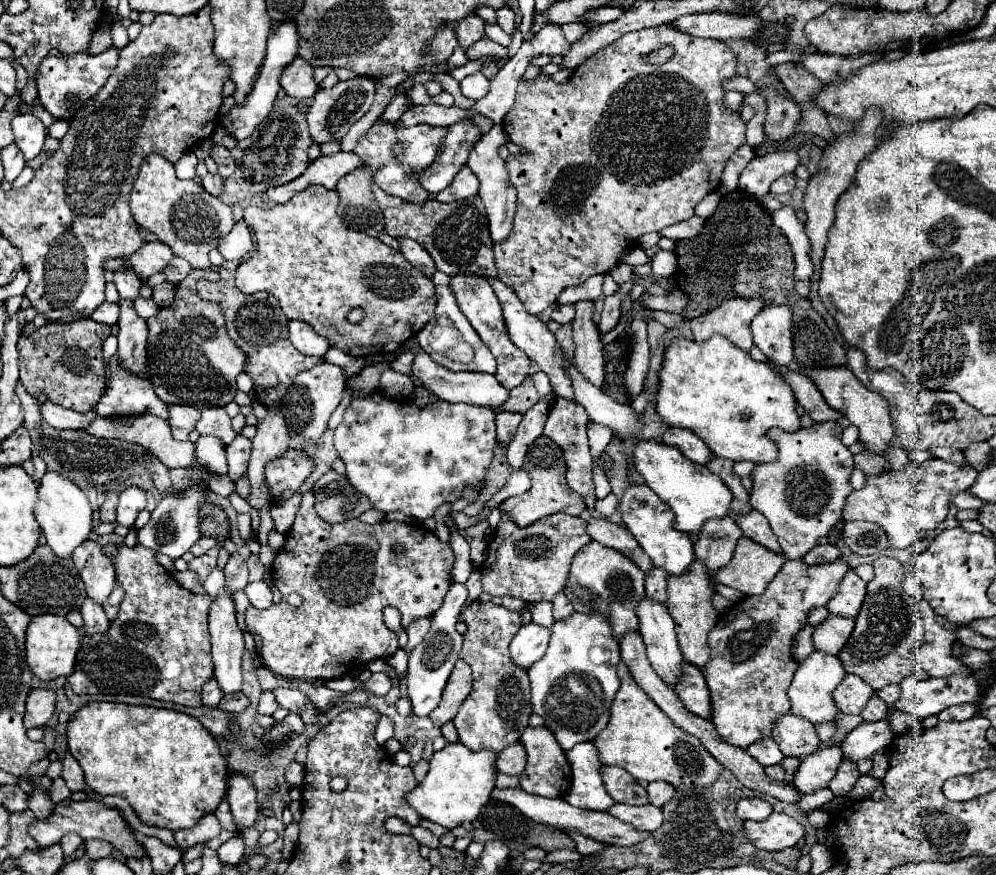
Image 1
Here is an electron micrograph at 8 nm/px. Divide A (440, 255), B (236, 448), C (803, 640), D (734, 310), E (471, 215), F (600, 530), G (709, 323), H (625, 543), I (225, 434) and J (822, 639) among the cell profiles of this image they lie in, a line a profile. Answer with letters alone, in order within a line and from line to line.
A E
B
C
D G
F H
I
J

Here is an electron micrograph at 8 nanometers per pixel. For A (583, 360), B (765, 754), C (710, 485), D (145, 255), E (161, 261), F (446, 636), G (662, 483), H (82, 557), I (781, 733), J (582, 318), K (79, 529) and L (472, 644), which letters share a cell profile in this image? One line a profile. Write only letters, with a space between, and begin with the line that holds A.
A J
B
C G
D E
F
H
I
K
L

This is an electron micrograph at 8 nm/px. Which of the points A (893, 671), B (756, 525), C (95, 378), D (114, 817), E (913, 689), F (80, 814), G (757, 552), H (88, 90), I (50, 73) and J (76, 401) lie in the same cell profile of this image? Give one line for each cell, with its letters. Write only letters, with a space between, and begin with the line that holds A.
A
B
C J
D F
E
G
H I

